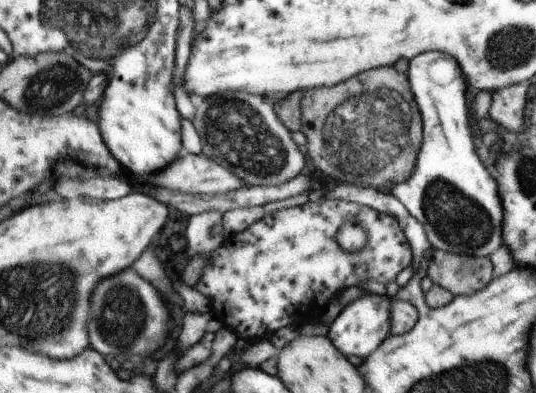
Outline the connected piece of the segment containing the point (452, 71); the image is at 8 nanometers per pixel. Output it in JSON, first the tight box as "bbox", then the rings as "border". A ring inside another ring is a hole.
{"bbox":[389,51,503,257],"border":[[[427,51],[408,60],[405,76],[410,80],[414,102],[421,113],[422,142],[409,178],[397,183],[389,192],[416,218],[425,231],[430,246],[435,251],[456,255],[489,257],[501,246],[501,218],[503,208],[497,198],[497,189],[491,174],[475,158],[471,134],[469,134],[468,102],[466,101],[466,79],[458,61],[447,53]]]}

